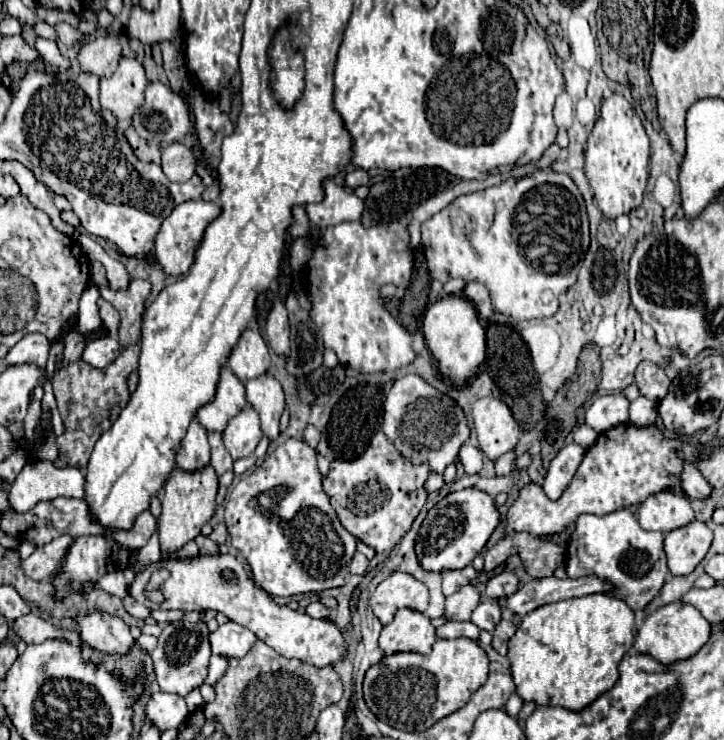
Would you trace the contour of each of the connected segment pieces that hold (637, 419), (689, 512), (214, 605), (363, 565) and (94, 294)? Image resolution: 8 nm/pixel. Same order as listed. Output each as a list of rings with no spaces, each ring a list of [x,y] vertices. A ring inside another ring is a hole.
[[[639,396],[631,402],[629,408],[629,422],[635,426],[649,426],[657,422],[657,404]]]
[[[655,492],[639,506],[639,524],[643,530],[671,532],[675,528],[687,526],[695,520],[693,508],[685,496],[673,492]]]
[[[213,554],[213,556],[195,556],[187,560],[161,560],[157,564],[149,564],[145,570],[135,574],[135,580],[129,586],[129,594],[149,610],[215,610],[223,612],[229,620],[249,628],[259,640],[263,640],[267,646],[283,654],[285,658],[299,658],[301,662],[313,664],[313,666],[329,666],[335,662],[343,662],[347,656],[347,642],[343,638],[343,632],[333,620],[315,620],[307,616],[305,612],[295,612],[289,606],[277,604],[263,588],[255,584],[253,578],[247,576],[243,564],[231,556],[231,554]],[[167,568],[171,576],[161,584],[161,592],[165,596],[163,604],[155,604],[145,596],[145,586],[149,582],[149,576],[159,570]],[[223,570],[231,570],[237,576],[237,582],[231,582],[223,576]]]
[[[355,554],[353,560],[351,560],[351,566],[349,566],[349,572],[351,574],[365,574],[367,572],[367,566],[369,566],[369,560],[363,556],[363,554]]]
[[[89,282],[87,290],[83,290],[81,300],[79,300],[79,312],[77,312],[77,328],[87,334],[93,332],[101,326],[101,318],[99,318],[99,288],[95,286],[95,282]]]

